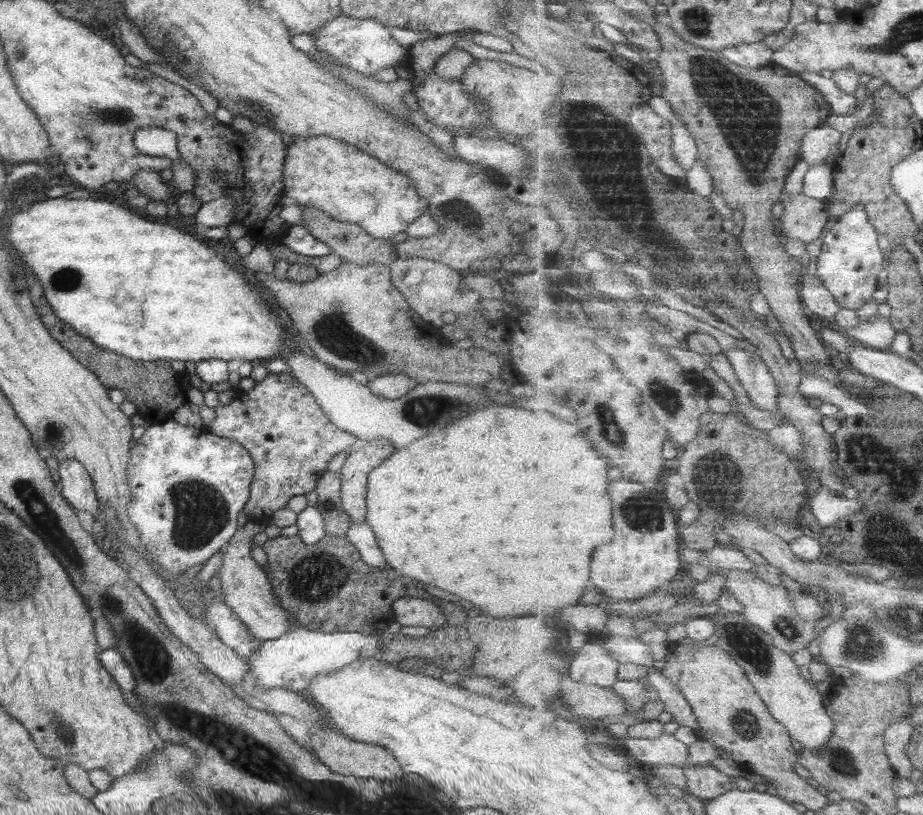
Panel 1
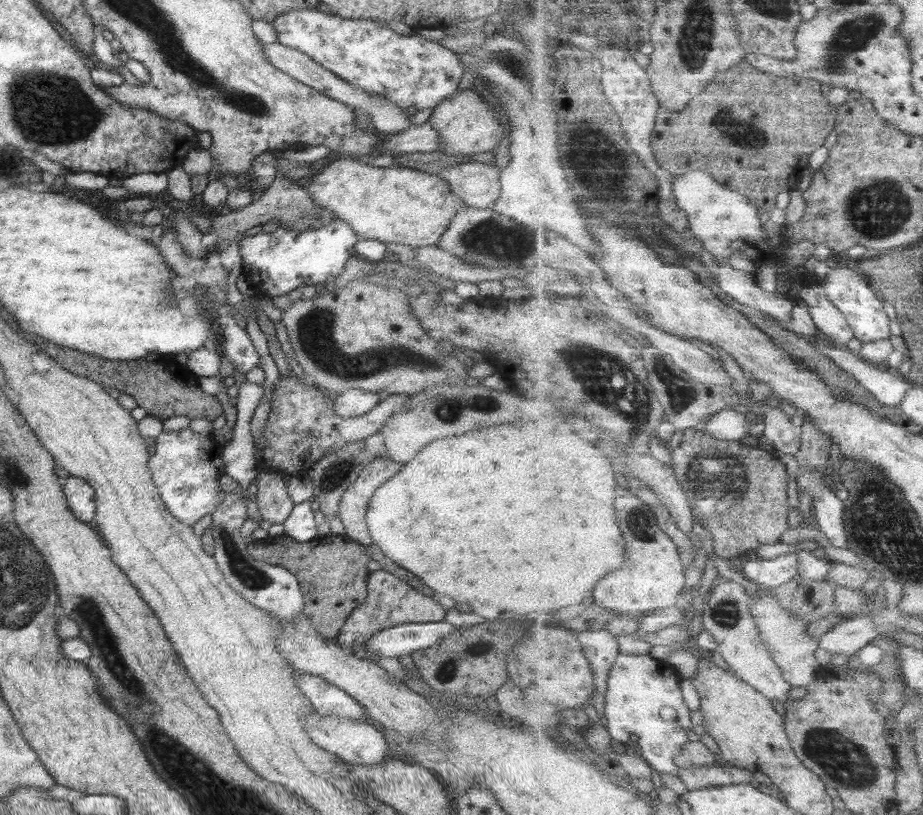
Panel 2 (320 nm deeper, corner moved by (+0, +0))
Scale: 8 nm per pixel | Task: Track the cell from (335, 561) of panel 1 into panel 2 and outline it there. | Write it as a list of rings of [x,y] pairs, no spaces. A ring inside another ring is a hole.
[[[285,534],[268,536],[263,540],[249,541],[247,551],[255,560],[283,567],[296,578],[305,600],[302,614],[309,618],[311,604],[317,606],[321,620],[317,619],[315,625],[321,626],[319,634],[325,640],[333,639],[351,611],[366,599],[366,578],[369,571],[365,564],[370,558],[363,553],[364,547],[343,534],[317,535],[309,542],[297,542]]]

